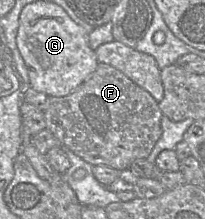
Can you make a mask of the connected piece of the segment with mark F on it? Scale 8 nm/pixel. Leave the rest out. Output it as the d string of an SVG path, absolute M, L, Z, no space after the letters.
M99 63L95 71L73 92L63 97L48 96L44 110L46 128L62 144L91 165L106 165L119 171L137 159L146 159L162 134L163 116L152 95L111 65Z

